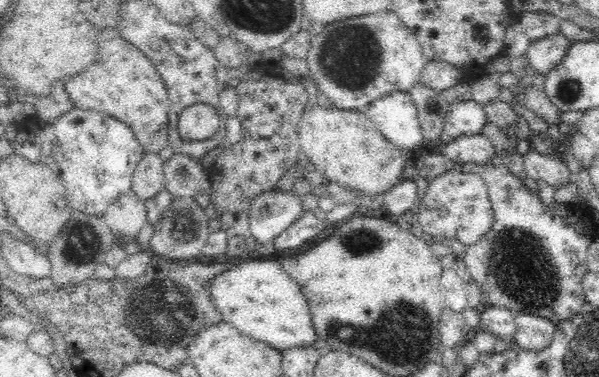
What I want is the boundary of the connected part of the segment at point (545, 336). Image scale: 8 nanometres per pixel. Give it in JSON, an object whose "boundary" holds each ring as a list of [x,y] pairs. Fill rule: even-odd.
{"boundary":[[[515,312],[514,317],[517,330],[512,340],[522,349],[538,351],[551,345],[557,324],[531,313]]]}

